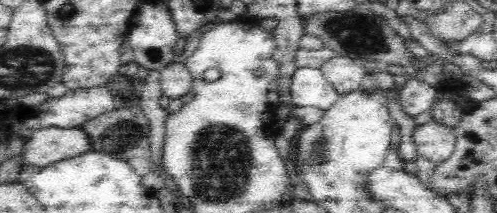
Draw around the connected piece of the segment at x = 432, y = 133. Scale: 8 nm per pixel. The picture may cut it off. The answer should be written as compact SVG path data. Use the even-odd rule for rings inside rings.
M434 120L416 125L413 138L417 156L428 158L435 167L440 166L454 152L456 140L454 127Z

